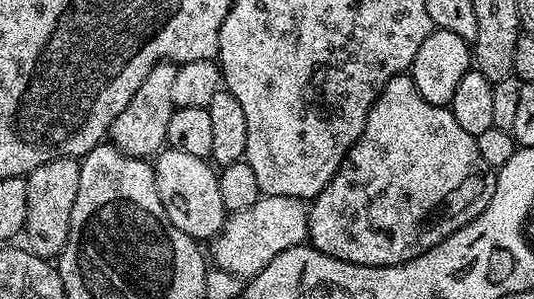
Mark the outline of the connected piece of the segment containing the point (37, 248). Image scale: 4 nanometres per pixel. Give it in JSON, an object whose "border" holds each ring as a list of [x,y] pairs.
{"border":[[[61,157],[54,161],[46,161],[46,165],[38,165],[38,169],[26,176],[26,221],[23,238],[28,238],[26,247],[29,251],[49,261],[55,260],[66,245],[66,237],[70,233],[70,213],[74,209],[74,197],[78,197],[78,173],[80,159]]]}

